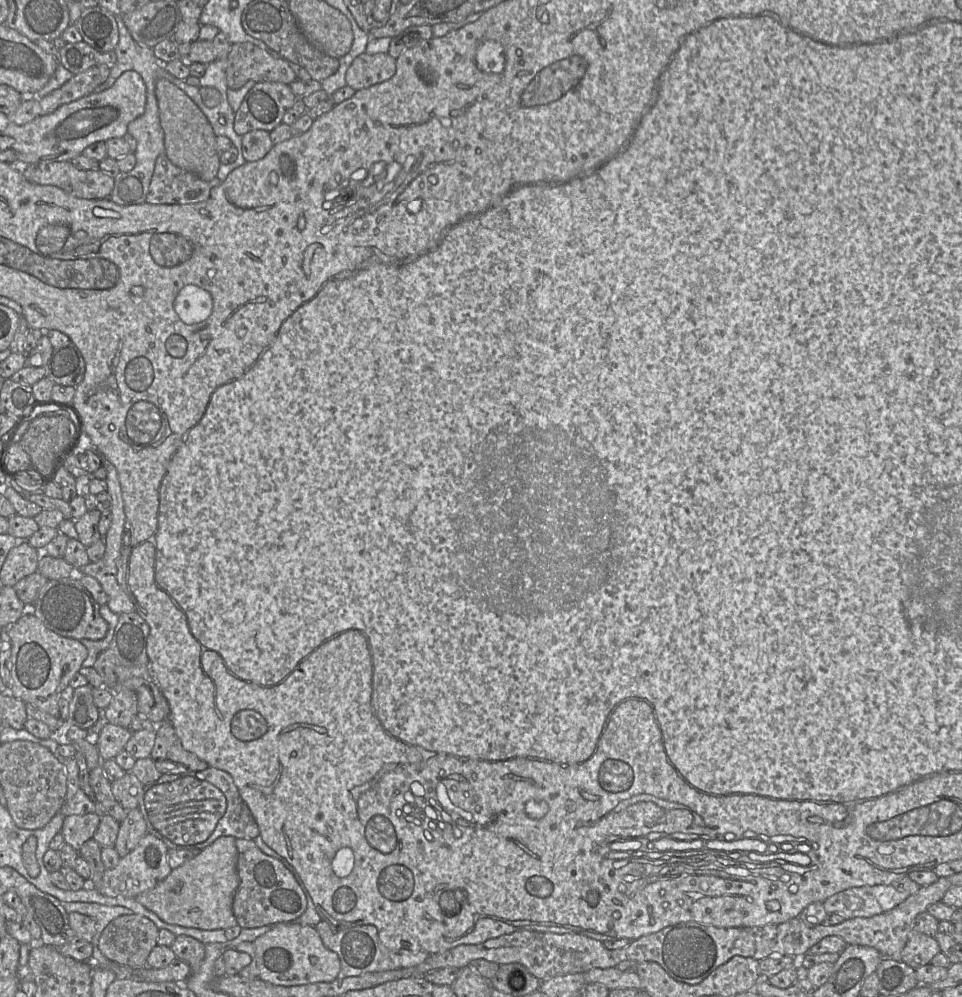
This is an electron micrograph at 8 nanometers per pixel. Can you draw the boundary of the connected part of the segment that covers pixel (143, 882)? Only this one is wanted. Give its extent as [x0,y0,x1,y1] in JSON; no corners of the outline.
[98,832,172,898]

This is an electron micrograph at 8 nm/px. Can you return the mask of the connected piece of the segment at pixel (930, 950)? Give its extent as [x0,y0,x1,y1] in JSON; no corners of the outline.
[901,930,940,970]

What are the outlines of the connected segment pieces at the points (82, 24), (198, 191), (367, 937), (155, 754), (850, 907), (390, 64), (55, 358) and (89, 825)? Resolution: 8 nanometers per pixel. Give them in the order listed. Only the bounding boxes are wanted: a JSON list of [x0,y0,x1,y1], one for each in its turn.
[[74,5,118,52],[146,154,221,204],[315,920,429,979],[151,721,209,774],[823,885,908,919],[346,53,396,90],[45,343,85,387],[61,812,100,852]]

